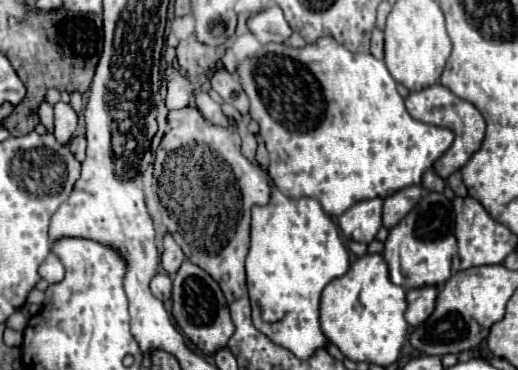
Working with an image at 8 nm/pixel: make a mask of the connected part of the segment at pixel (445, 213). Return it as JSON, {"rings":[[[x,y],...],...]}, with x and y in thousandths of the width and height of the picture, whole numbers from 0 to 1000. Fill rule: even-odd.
{"rings":[[[826,516],[807,554],[753,619],[753,635],[741,654],[741,700],[749,711],[751,746],[764,770],[780,781],[819,776],[819,770],[853,770],[869,754],[869,716],[880,678],[876,641],[876,570],[869,538],[857,522]]]}

